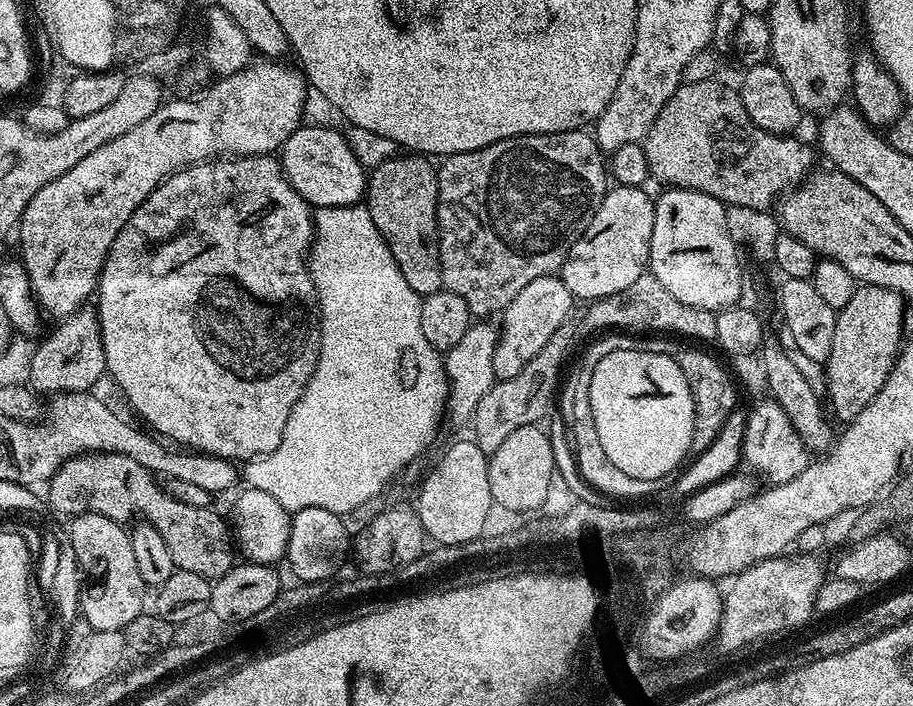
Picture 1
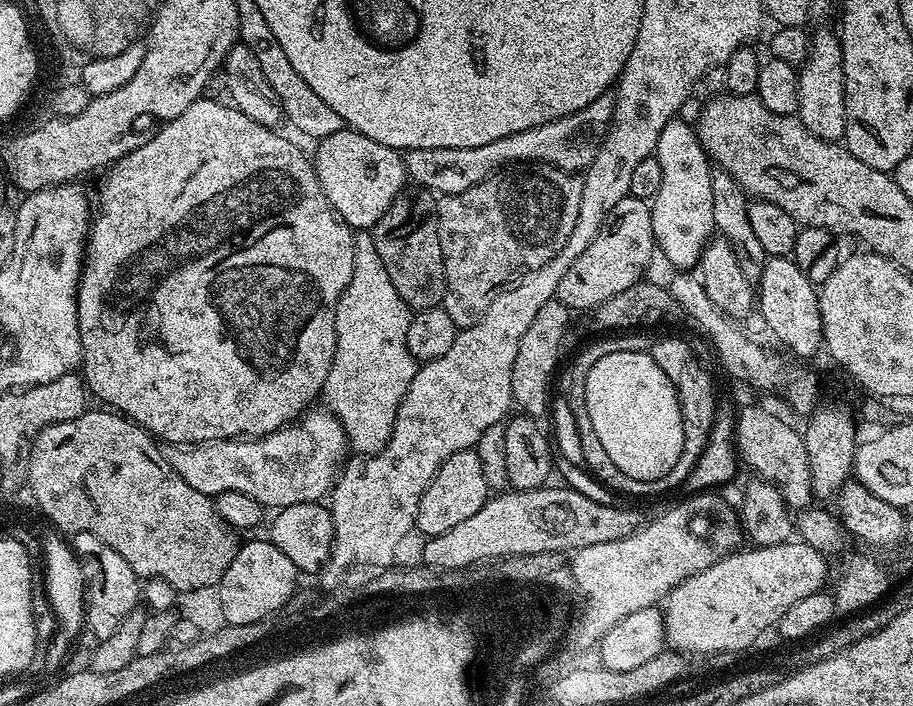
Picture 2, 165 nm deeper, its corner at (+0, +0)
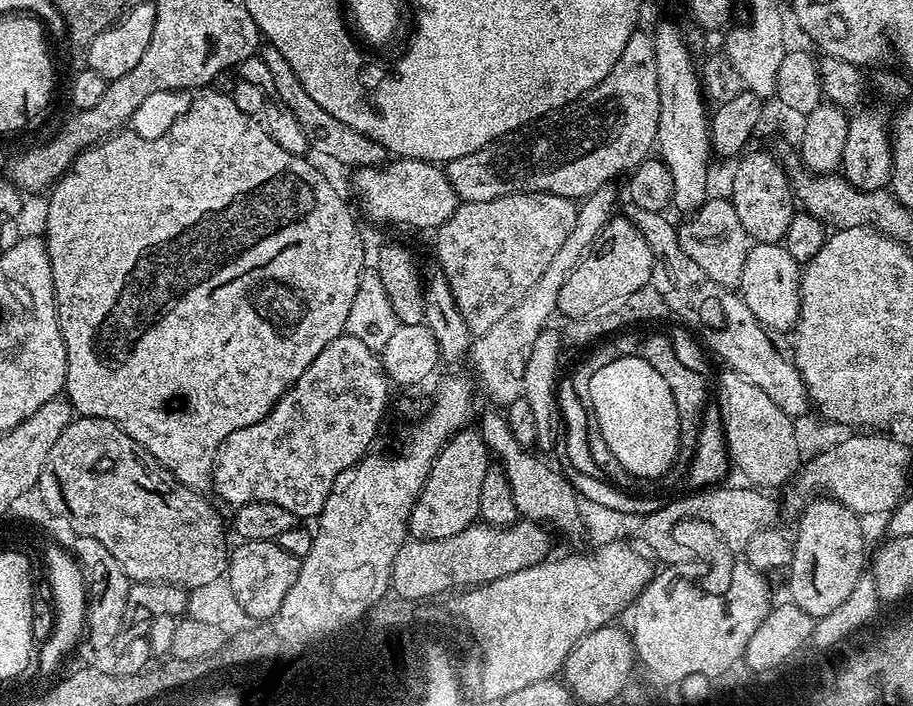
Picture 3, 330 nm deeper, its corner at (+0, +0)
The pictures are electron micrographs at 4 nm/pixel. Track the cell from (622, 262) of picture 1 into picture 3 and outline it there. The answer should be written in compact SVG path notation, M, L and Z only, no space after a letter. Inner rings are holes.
M614 218L594 238L588 252L570 270L558 293L558 312L561 317L587 314L614 298L634 294L634 290L649 287L652 280L652 251L642 234L626 218Z

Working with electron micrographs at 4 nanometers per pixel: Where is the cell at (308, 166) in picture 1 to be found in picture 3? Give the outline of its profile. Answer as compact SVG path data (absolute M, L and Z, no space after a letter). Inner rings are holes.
M392 158L375 168L357 168L350 180L351 187L356 190L360 199L360 208L372 220L386 220L390 224L409 224L412 228L440 228L454 214L457 206L456 191L446 178L443 167L431 164L429 160L405 160Z

